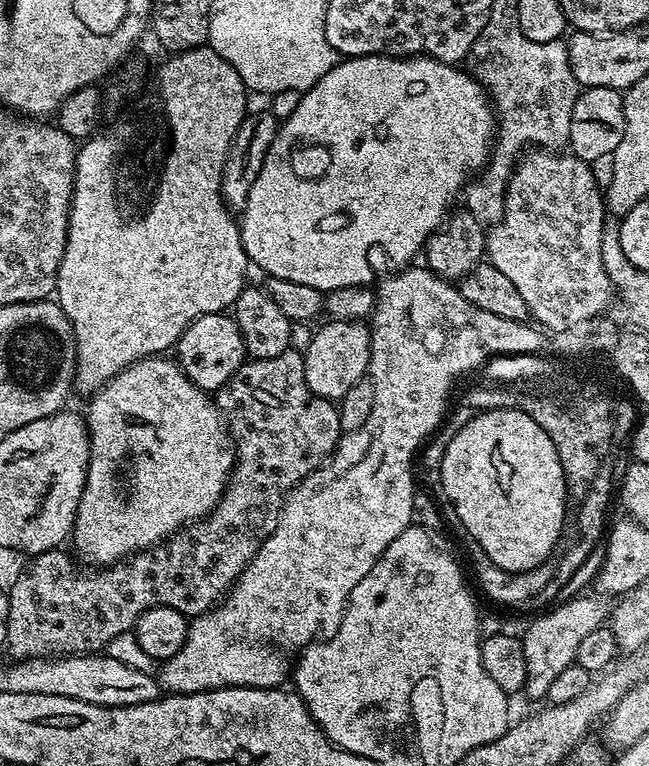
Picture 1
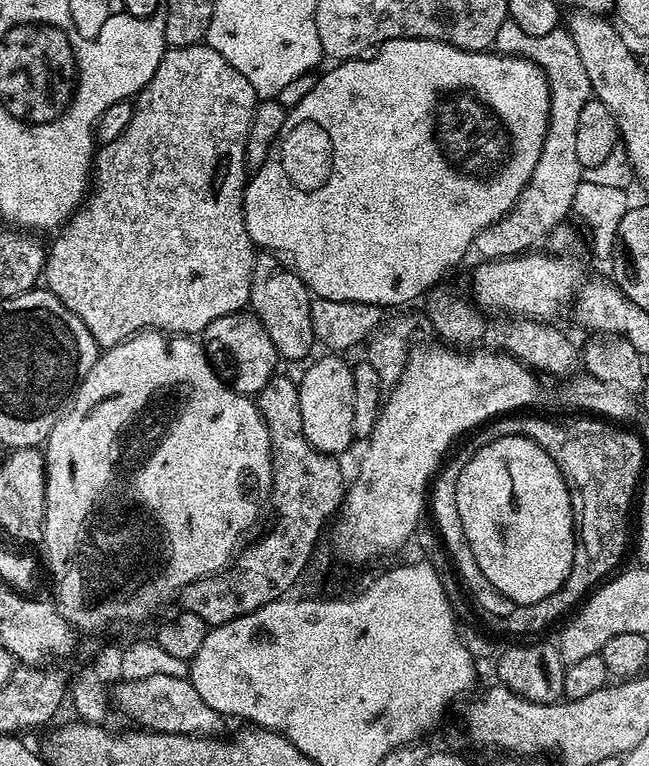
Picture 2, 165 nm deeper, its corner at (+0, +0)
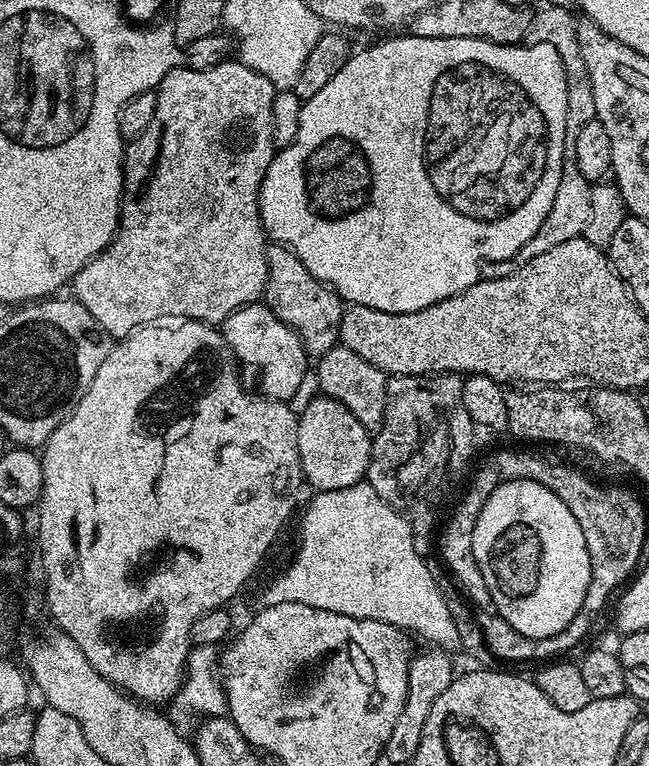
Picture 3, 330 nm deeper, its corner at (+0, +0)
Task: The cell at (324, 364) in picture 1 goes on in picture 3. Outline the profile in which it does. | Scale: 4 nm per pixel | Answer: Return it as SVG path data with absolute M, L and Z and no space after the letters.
M316 394L298 412L298 454L304 480L312 483L316 492L346 490L346 486L361 483L372 459L372 439L366 426L362 426L362 422L358 422L358 418L354 418L354 414L350 414L342 402Z

